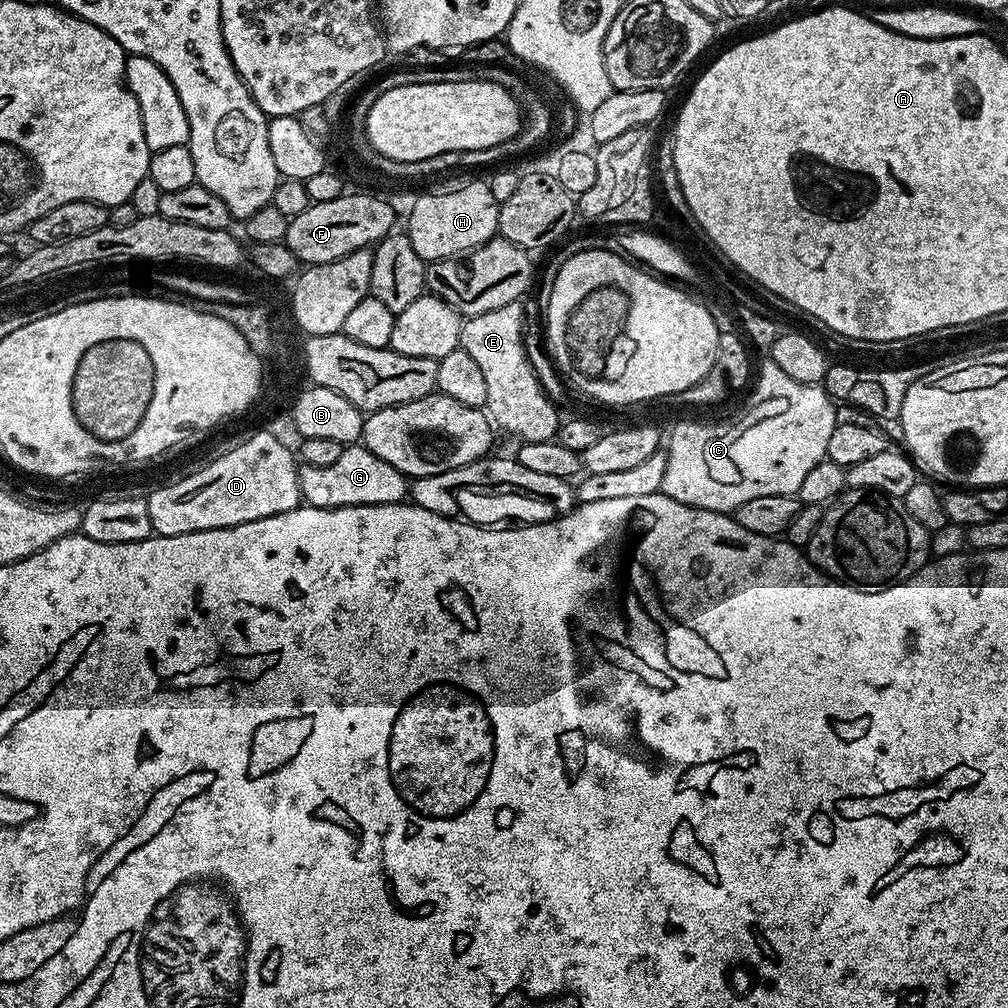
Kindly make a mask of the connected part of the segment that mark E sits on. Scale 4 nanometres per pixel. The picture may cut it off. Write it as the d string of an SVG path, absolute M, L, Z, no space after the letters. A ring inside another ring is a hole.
M517 302L498 306L498 310L486 310L486 314L469 316L460 325L460 348L482 370L486 378L486 411L497 429L505 428L512 436L521 436L524 442L555 440L560 429L562 415L548 401L532 364L524 349L524 308Z

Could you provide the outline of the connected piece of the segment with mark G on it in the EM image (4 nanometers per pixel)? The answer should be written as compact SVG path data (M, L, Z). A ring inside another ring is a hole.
M360 442L345 446L342 450L342 458L338 458L338 462L334 462L332 466L310 466L301 463L298 471L300 473L300 495L303 503L309 508L398 504L410 492L409 477L394 470L390 462L382 462L382 458L378 458Z

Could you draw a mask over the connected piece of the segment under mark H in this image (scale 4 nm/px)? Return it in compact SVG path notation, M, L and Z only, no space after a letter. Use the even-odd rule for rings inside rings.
M472 180L453 192L437 196L420 196L412 204L406 231L414 250L426 262L463 257L497 235L500 205L491 187L480 180Z

